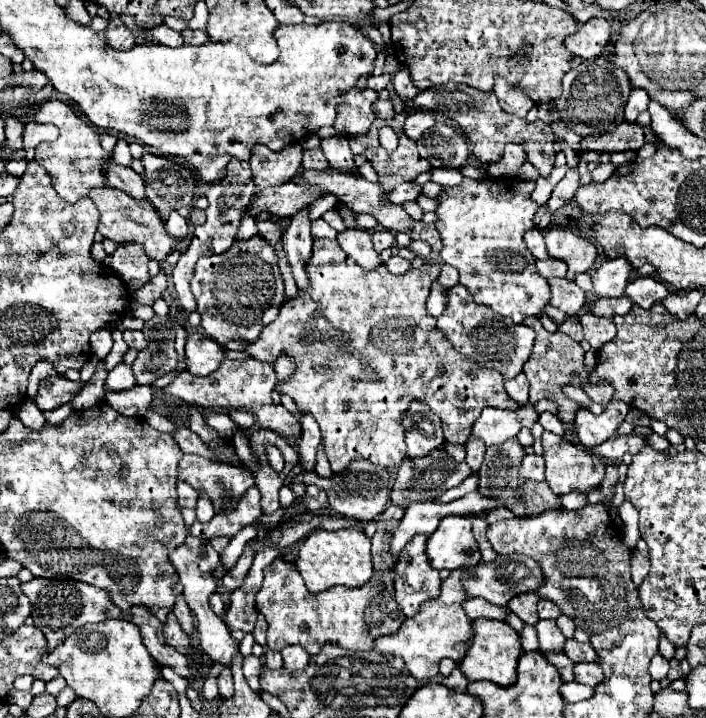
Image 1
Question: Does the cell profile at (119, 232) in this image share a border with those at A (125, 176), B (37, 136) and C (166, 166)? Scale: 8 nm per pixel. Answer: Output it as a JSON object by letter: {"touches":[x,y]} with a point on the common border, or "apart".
{"A":{"touches":[126,192]},"B":"apart","C":{"touches":[155,208]}}

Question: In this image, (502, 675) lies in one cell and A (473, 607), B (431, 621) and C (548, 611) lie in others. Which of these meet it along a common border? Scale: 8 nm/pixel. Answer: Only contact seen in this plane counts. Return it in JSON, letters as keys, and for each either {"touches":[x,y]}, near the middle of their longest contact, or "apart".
{"A":{"touches":[488,618]},"B":{"touches":[467,641]},"C":"apart"}

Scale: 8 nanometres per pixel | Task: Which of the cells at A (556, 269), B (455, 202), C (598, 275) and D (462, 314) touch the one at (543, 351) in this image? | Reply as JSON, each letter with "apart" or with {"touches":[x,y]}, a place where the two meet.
{"A":"apart","B":{"touches":[530,315]},"C":"apart","D":{"touches":[532,344]}}

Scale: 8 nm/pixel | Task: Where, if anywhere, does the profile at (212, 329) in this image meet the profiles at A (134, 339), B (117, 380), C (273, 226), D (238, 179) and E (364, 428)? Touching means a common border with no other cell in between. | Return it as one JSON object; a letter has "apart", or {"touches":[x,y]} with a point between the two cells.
{"A":"apart","B":"apart","C":{"touches":[265,239]},"D":{"touches":[194,268]},"E":{"touches":[268,323]}}

